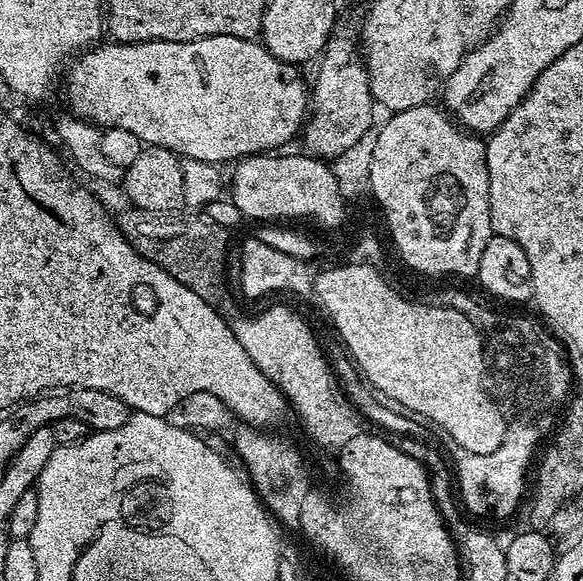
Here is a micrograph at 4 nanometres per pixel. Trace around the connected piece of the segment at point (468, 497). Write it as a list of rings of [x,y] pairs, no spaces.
[[[512,427],[512,430],[501,438],[501,443],[494,449],[494,453],[470,453],[462,449],[462,445],[455,443],[449,435],[441,434],[439,438],[439,446],[454,468],[458,499],[467,514],[469,511],[470,514],[481,515],[484,519],[504,519],[519,505],[523,495],[525,498],[524,478],[527,475],[529,478],[530,468],[538,451],[538,440],[528,427]]]

